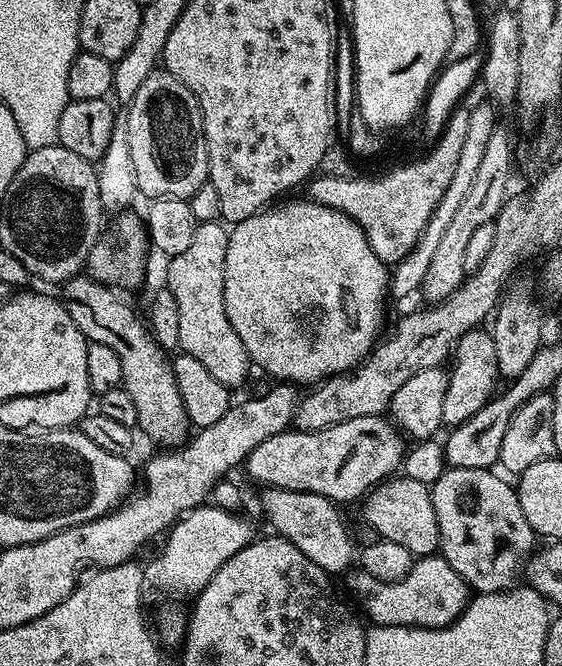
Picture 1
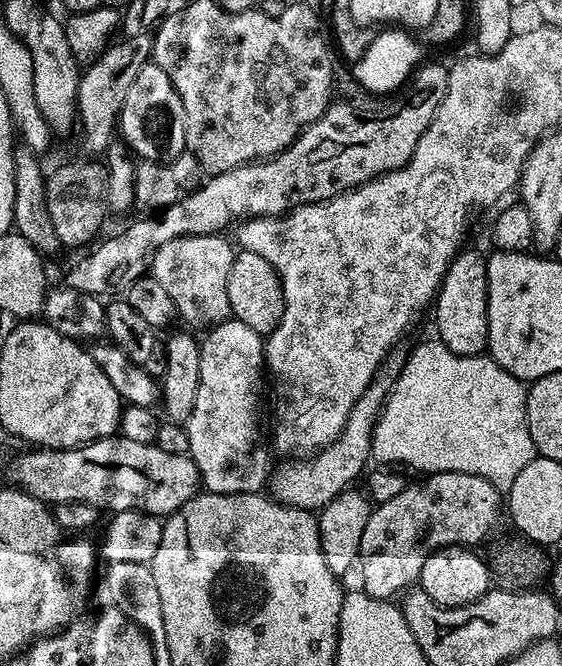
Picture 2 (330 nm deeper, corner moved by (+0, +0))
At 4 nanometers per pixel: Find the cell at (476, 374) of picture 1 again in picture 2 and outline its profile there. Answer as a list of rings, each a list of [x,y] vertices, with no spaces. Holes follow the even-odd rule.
[[[465,247],[453,256],[434,297],[435,335],[454,354],[479,356],[488,346],[488,256]]]

